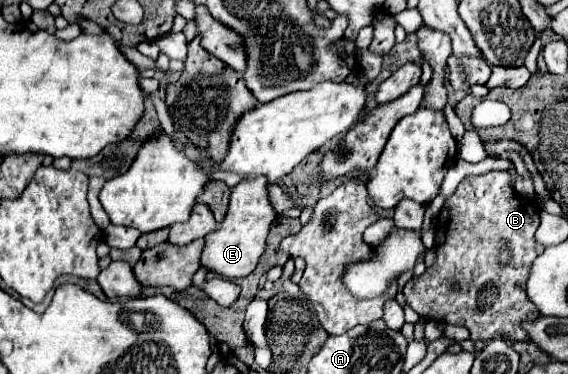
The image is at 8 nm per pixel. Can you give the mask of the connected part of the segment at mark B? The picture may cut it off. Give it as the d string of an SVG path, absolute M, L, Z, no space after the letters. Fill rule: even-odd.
M486 172L482 176L468 176L456 192L444 202L436 216L436 258L424 274L412 278L404 286L404 298L408 306L426 320L442 320L446 324L466 326L472 342L504 338L508 342L530 340L524 332L522 322L536 320L540 314L526 298L526 278L536 256L542 254L544 246L534 240L534 232L540 226L540 208L534 200L522 198L512 190L510 172Z

